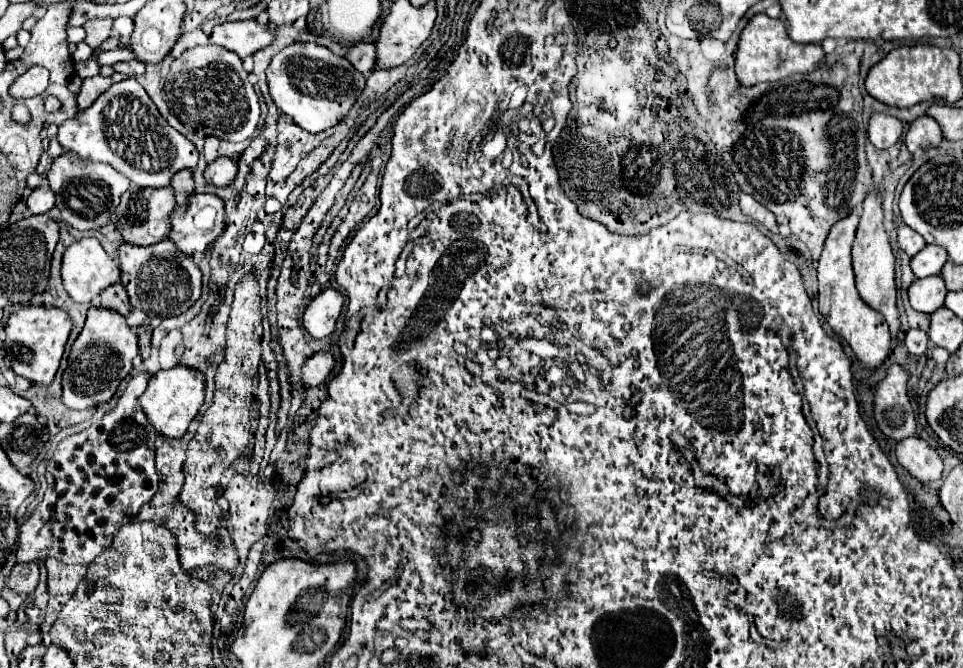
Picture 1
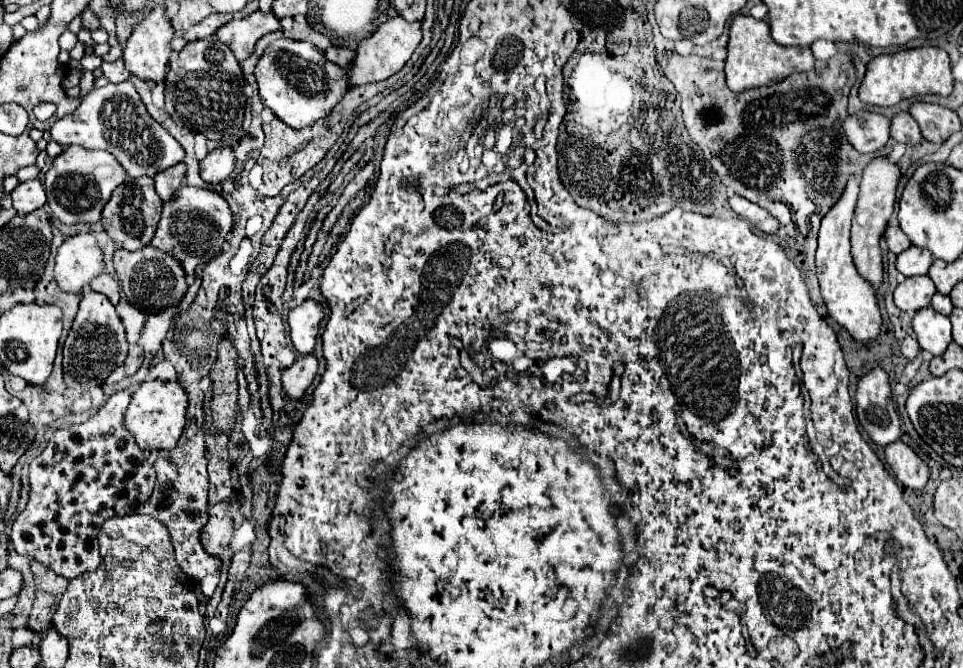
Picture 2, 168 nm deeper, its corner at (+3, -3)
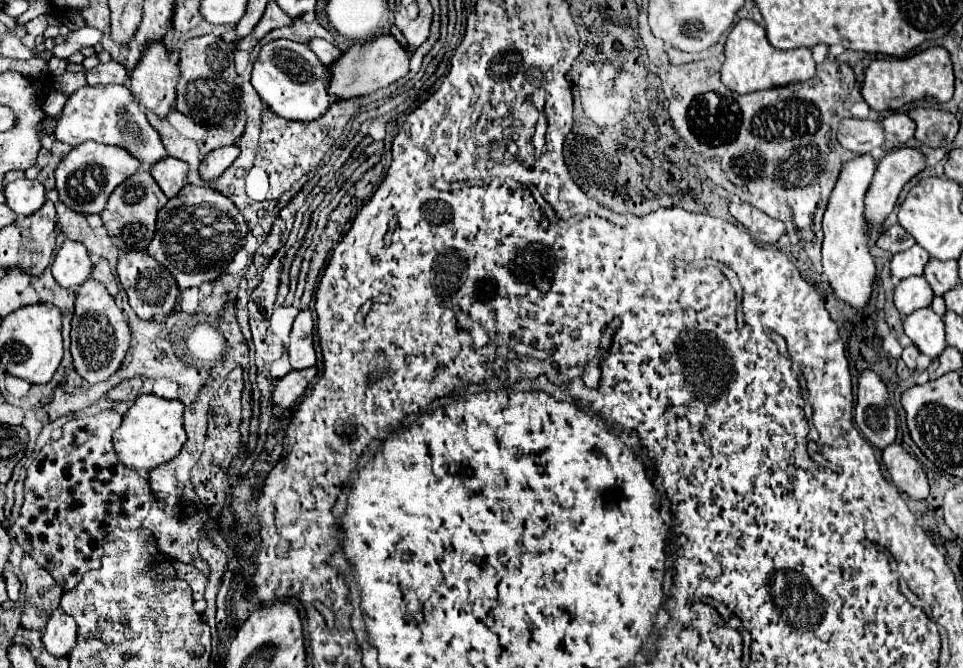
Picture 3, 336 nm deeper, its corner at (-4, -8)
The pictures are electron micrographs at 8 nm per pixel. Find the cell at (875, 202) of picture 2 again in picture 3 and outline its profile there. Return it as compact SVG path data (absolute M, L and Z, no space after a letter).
M894 149L890 153L886 153L878 165L876 165L876 173L874 173L874 179L870 183L870 189L866 193L866 211L864 211L864 217L866 217L866 233L868 233L868 245L874 245L876 239L880 237L882 233L882 225L884 221L888 219L888 215L892 213L894 205L896 205L896 199L898 199L898 193L902 191L902 187L914 177L918 175L920 171L924 169L924 155L918 153L916 149Z

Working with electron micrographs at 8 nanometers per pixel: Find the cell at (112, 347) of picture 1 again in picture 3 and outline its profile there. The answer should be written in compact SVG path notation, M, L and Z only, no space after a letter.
M88 279L76 293L70 349L76 373L84 377L84 381L88 381L90 385L106 381L112 373L116 373L126 351L130 349L130 329L122 311L116 307L114 299L108 295L104 285L96 283L94 279Z

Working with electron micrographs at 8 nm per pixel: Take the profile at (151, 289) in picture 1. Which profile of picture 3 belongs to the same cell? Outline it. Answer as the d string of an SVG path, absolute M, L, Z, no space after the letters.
M130 251L122 255L118 261L118 277L124 291L128 293L130 307L140 319L152 319L154 315L168 315L170 311L174 311L180 295L176 279L156 259L148 257L146 251Z

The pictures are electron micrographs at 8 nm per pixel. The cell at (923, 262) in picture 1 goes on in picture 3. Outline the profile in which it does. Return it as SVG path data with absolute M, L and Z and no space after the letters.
M914 245L908 251L896 253L892 257L892 277L896 279L908 279L912 275L922 275L924 273L924 265L930 261L930 255L926 249L922 249L920 245Z

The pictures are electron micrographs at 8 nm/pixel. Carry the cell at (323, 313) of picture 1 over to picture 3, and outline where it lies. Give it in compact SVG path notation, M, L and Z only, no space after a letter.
M304 309L294 319L292 331L290 331L290 345L288 345L290 365L292 369L306 369L316 365L316 353L314 353L314 319L312 311Z

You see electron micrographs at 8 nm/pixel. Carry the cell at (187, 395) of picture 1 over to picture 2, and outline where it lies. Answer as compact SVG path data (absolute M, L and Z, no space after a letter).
M151 380L151 382L143 382L131 396L127 412L123 416L123 424L135 436L137 446L141 450L147 452L163 450L163 448L169 450L175 448L179 442L179 436L185 426L185 412L187 412L187 396L177 382Z

